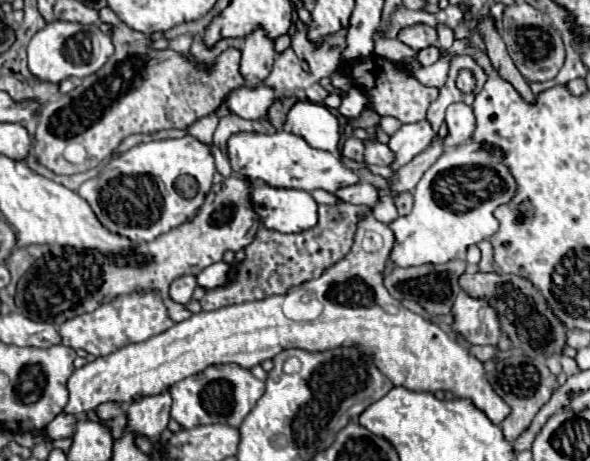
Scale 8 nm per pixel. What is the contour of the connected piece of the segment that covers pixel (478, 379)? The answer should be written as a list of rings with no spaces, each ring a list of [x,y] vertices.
[[[372,211],[364,213],[358,221],[358,229],[354,235],[354,245],[348,255],[344,255],[338,263],[328,267],[318,279],[306,281],[300,285],[300,289],[306,289],[306,295],[314,295],[314,299],[322,301],[324,309],[318,319],[314,321],[292,321],[284,317],[282,313],[282,295],[272,295],[262,301],[252,303],[240,303],[240,305],[228,305],[216,311],[200,311],[194,313],[190,319],[174,323],[170,329],[166,329],[160,335],[154,335],[142,343],[126,345],[106,357],[96,357],[92,363],[86,363],[82,369],[76,369],[72,377],[68,379],[68,391],[70,401],[66,405],[66,413],[86,413],[94,411],[100,403],[116,401],[116,403],[130,403],[136,397],[144,395],[158,395],[166,387],[172,387],[174,383],[198,375],[210,365],[220,363],[236,363],[246,369],[252,369],[254,365],[260,365],[266,359],[274,359],[282,349],[306,349],[306,351],[326,351],[336,349],[338,345],[358,345],[362,353],[370,353],[378,365],[378,369],[394,383],[402,385],[410,391],[452,391],[458,399],[468,399],[476,409],[480,409],[494,425],[500,425],[508,415],[510,407],[504,403],[500,395],[492,389],[492,385],[486,379],[484,365],[474,355],[470,355],[468,349],[464,349],[454,335],[448,335],[444,329],[440,329],[430,319],[406,309],[400,301],[390,297],[386,287],[382,287],[382,267],[388,261],[390,249],[394,245],[394,235],[390,229],[380,223]]]

